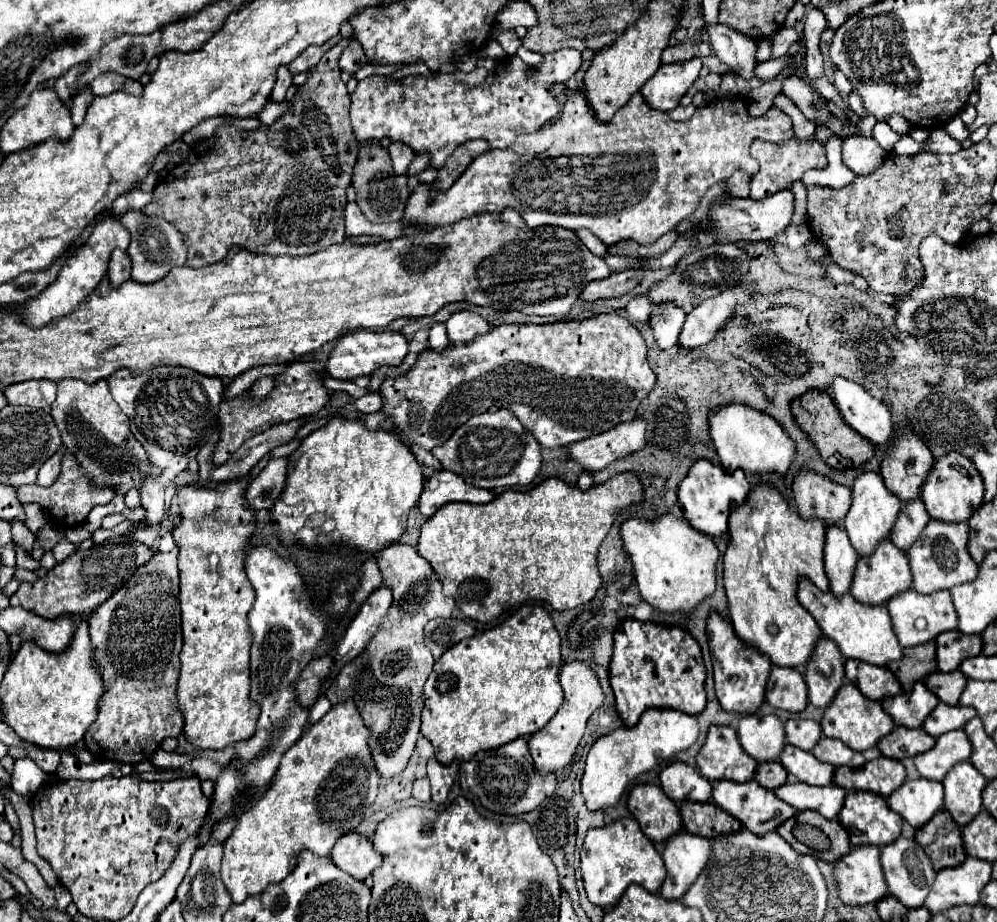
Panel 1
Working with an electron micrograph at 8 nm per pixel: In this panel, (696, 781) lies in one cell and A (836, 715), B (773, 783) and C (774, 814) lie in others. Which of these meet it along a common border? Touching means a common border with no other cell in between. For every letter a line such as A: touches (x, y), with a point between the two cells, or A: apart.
A: apart
B: apart
C: touches (711, 793)

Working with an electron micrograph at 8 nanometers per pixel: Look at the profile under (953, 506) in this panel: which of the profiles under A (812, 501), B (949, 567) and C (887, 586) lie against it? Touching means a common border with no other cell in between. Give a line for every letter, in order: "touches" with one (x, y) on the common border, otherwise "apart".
A: apart
B: touches (947, 523)
C: apart

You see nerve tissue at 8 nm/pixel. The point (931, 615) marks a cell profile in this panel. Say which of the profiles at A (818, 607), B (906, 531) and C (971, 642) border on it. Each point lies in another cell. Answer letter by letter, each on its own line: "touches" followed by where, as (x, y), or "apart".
A: touches (893, 627)
B: apart
C: touches (944, 632)

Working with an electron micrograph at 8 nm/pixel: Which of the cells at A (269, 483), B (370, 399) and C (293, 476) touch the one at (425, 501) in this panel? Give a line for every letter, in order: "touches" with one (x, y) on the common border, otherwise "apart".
A: apart
B: apart
C: touches (421, 493)

